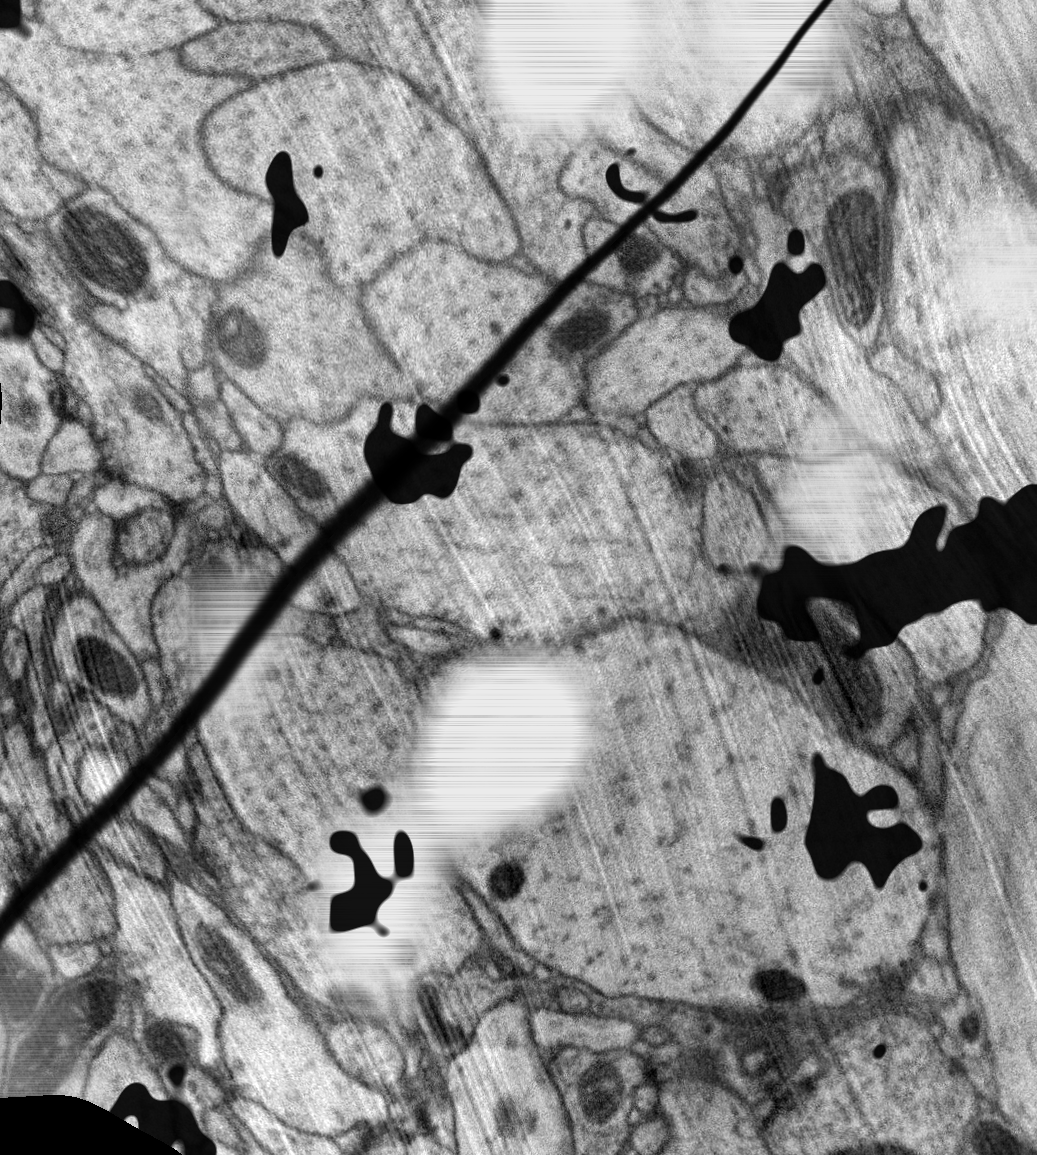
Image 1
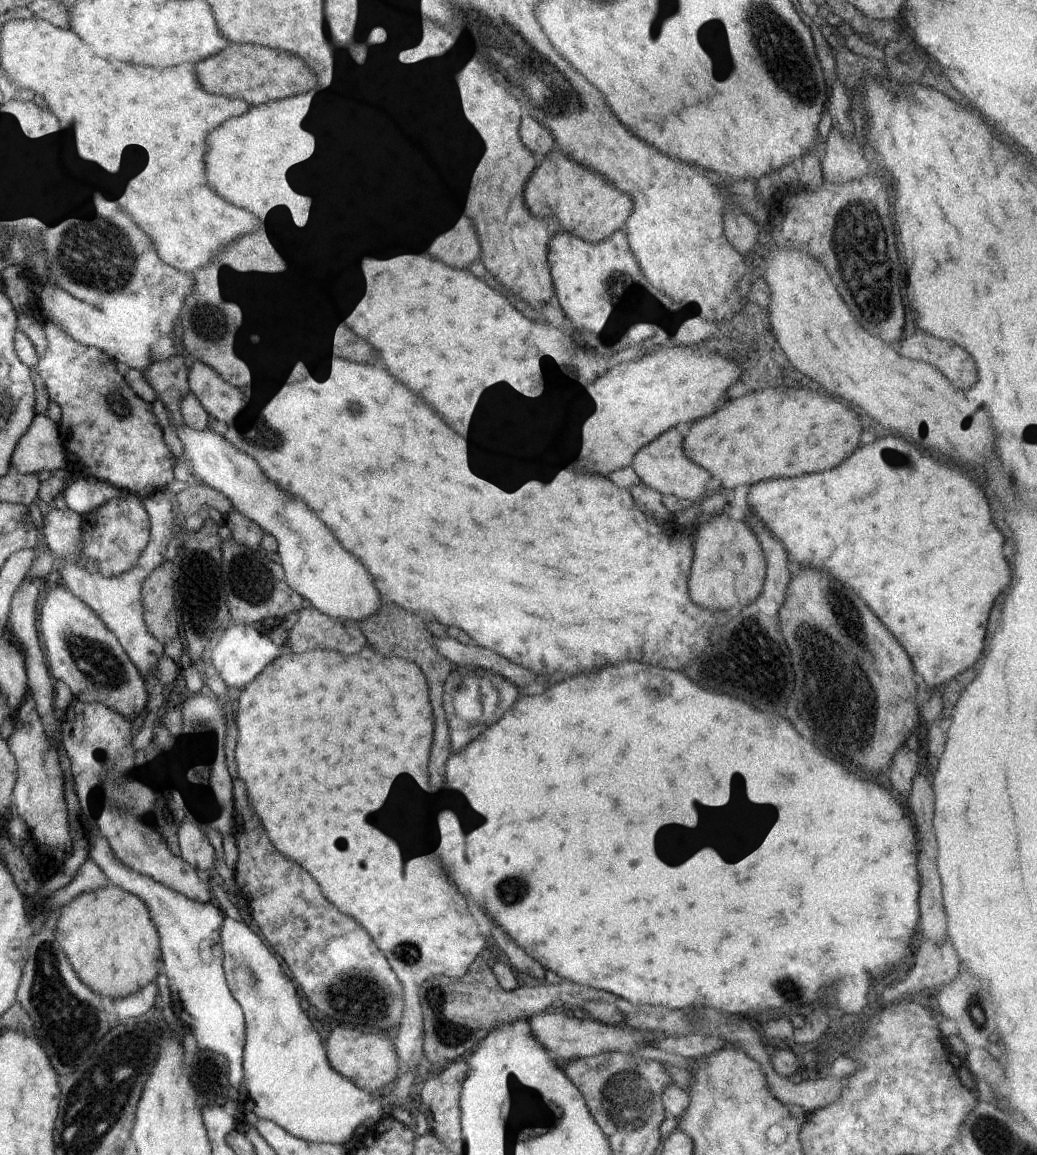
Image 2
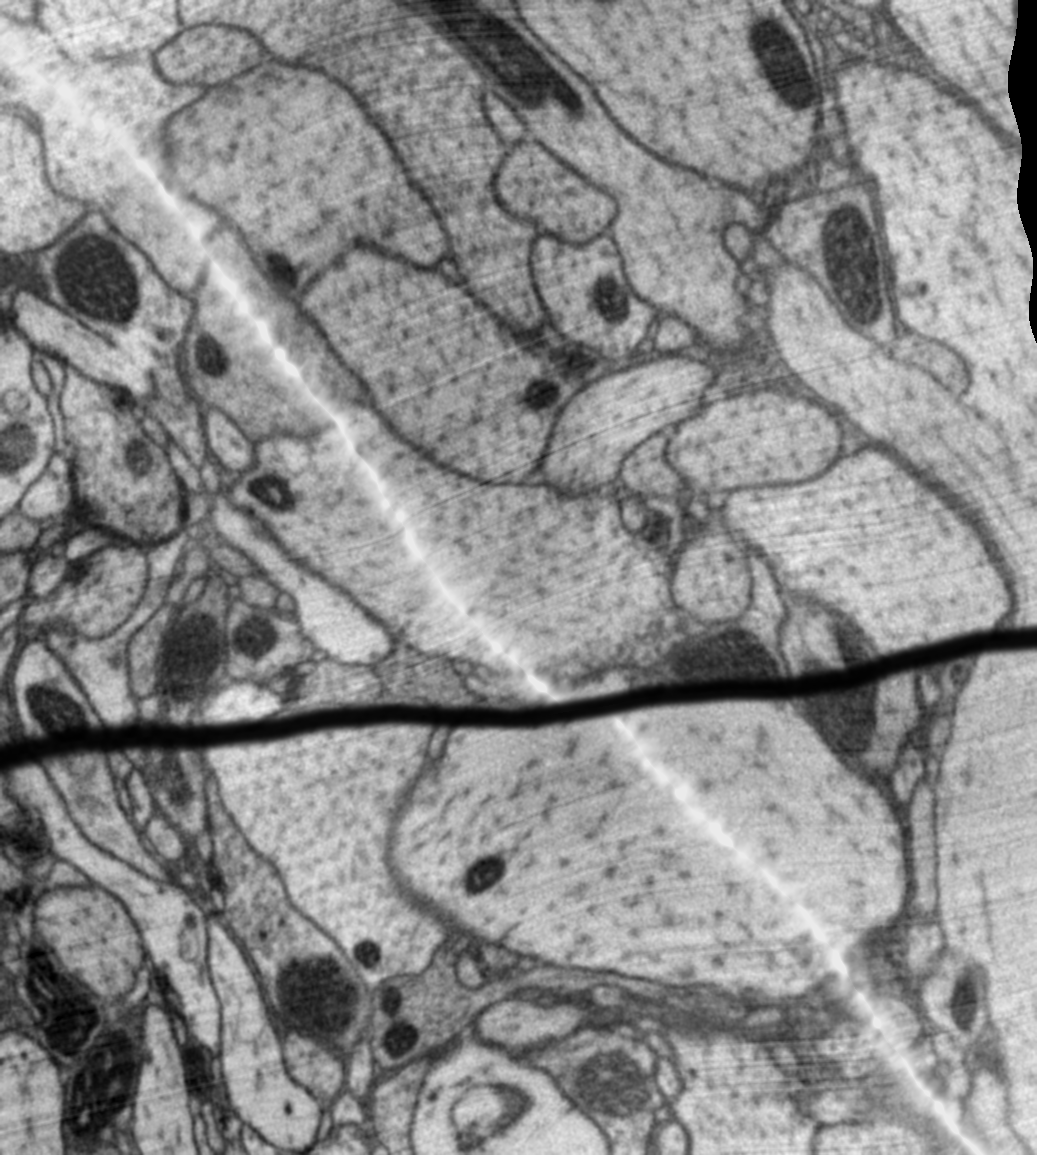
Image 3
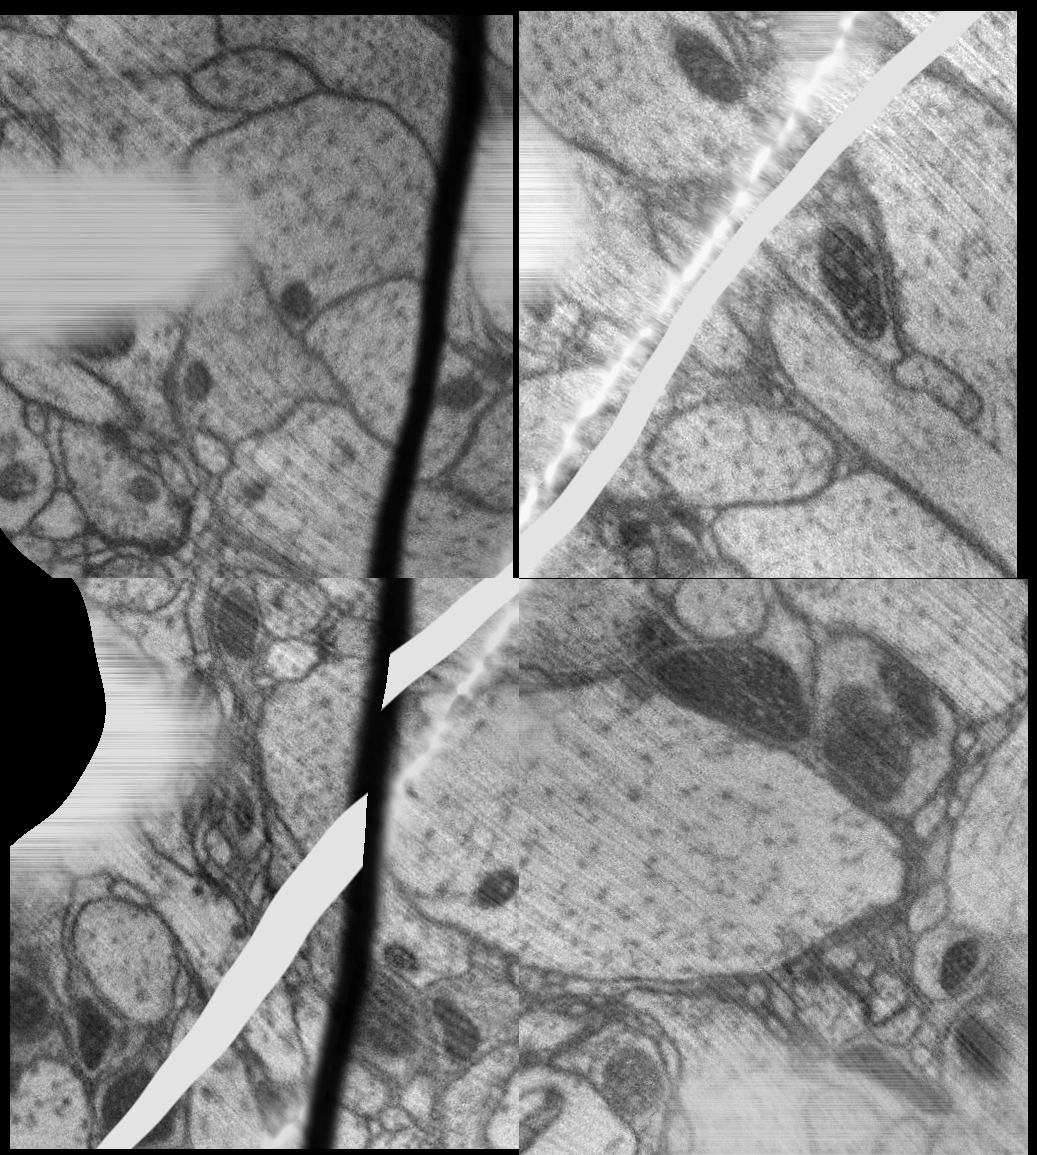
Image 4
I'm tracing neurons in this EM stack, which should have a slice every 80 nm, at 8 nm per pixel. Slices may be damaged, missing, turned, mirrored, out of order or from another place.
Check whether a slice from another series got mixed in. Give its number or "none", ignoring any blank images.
none

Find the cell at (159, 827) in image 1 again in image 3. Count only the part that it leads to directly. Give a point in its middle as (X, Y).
(170, 844)

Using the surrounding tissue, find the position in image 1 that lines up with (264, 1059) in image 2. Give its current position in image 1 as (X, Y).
(240, 1037)

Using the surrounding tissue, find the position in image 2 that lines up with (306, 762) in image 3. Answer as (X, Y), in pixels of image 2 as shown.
(317, 769)

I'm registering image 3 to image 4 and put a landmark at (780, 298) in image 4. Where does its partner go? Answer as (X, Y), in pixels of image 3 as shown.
(793, 296)

